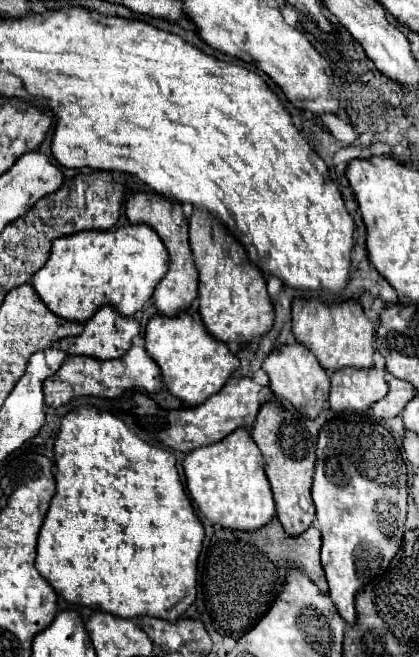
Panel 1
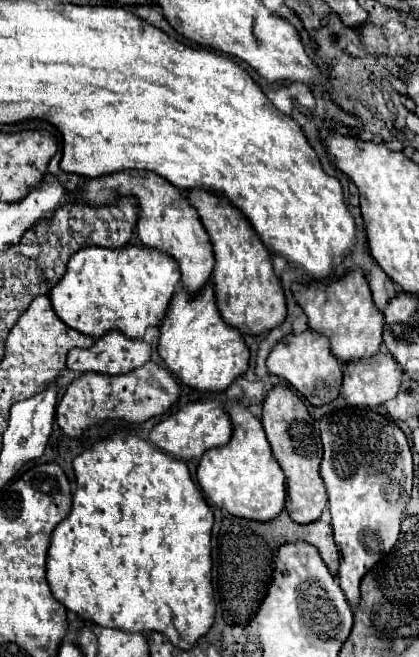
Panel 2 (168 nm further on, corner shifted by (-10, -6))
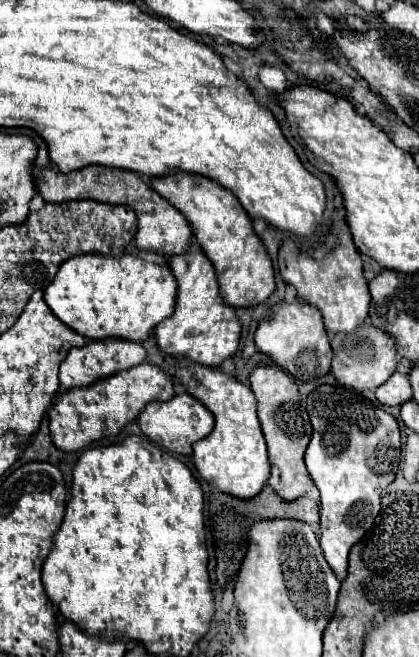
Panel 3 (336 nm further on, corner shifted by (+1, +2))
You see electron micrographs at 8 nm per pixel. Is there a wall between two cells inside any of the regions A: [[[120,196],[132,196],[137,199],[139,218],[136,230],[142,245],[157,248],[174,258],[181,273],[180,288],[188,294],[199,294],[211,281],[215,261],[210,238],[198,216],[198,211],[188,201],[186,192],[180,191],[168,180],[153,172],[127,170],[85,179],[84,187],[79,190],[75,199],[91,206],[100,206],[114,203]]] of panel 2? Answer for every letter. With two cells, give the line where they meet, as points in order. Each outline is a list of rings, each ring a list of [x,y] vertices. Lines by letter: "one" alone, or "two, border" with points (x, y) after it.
A: one

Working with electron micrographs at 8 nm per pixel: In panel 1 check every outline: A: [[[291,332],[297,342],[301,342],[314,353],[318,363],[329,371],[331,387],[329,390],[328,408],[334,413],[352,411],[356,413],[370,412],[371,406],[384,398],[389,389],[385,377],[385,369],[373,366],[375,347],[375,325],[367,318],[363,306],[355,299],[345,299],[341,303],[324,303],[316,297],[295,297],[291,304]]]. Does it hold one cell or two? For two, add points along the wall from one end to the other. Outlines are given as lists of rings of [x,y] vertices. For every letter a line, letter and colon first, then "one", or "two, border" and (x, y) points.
A: two, border (372, 365), (368, 367), (347, 365), (329, 371)

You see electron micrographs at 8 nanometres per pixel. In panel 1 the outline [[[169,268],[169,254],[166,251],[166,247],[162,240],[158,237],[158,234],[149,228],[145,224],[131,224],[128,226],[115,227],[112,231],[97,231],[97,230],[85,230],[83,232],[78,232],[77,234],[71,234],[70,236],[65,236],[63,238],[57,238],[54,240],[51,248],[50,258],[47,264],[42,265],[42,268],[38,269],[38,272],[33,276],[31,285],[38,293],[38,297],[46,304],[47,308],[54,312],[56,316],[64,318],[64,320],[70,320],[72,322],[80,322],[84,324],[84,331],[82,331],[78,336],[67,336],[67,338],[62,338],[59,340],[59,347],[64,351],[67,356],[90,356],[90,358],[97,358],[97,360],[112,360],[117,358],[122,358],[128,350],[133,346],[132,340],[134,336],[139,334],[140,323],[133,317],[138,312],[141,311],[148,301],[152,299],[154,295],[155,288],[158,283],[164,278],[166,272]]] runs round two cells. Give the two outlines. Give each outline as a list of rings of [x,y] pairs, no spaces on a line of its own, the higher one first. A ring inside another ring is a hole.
[[[131,224],[128,226],[115,227],[112,231],[97,231],[97,230],[85,230],[83,232],[78,232],[77,234],[71,234],[70,236],[65,236],[63,238],[57,238],[54,240],[51,248],[50,258],[47,264],[42,265],[42,268],[38,269],[38,272],[33,276],[31,285],[38,293],[38,297],[46,304],[47,308],[54,312],[56,316],[64,318],[64,320],[70,320],[72,322],[80,322],[80,324],[85,324],[96,312],[102,309],[103,306],[113,306],[118,314],[122,317],[134,317],[134,315],[141,311],[148,301],[152,299],[154,295],[155,288],[158,283],[164,278],[166,272],[169,268],[169,254],[166,251],[166,247],[162,240],[158,237],[158,234],[149,228],[145,224]]]
[[[103,306],[85,322],[84,331],[78,336],[62,338],[59,340],[59,347],[67,356],[90,356],[102,361],[122,358],[133,346],[132,340],[141,332],[140,328],[140,323],[133,317],[122,317],[113,306]]]

